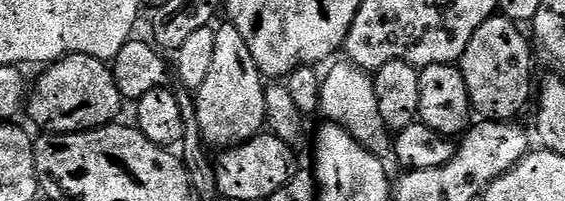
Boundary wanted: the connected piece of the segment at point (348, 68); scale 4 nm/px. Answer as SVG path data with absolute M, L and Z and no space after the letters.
M350 62L342 63L332 63L331 73L322 77L318 111L327 115L325 117L330 123L339 124L350 131L356 141L372 154L380 158L386 157L386 152L388 155L393 148L393 133L381 119L381 110L377 110L374 79L357 65Z

